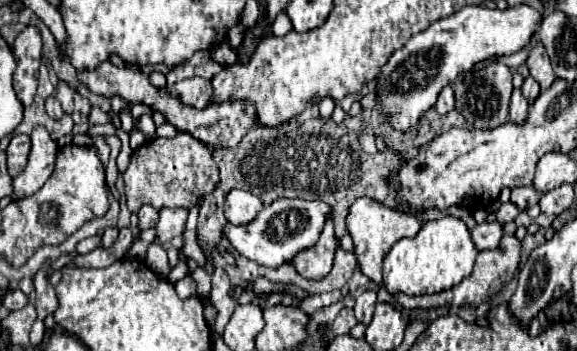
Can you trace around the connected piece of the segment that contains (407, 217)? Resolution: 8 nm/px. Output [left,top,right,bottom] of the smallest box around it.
[346,199,420,301]

